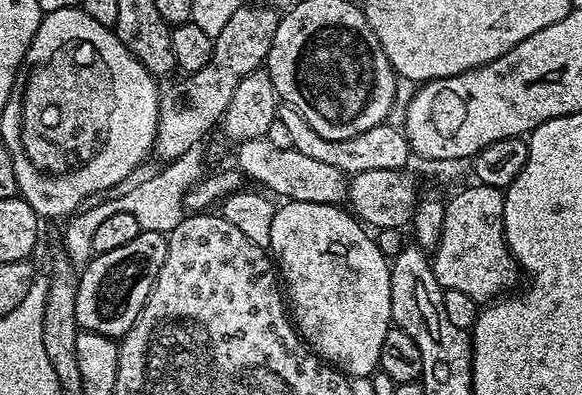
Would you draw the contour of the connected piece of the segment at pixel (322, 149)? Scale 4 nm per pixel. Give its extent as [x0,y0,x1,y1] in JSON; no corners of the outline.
[277,105,412,176]

